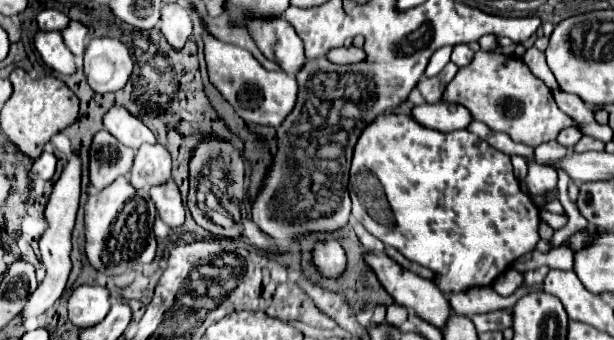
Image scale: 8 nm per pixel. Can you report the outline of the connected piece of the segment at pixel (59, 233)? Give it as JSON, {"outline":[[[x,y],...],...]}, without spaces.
{"outline":[[[72,156],[70,162],[64,168],[60,180],[56,182],[56,186],[52,190],[50,202],[48,202],[46,212],[44,212],[46,220],[48,220],[48,230],[40,238],[40,260],[46,266],[46,276],[40,282],[40,286],[36,288],[38,294],[32,294],[28,298],[28,304],[22,310],[24,320],[26,318],[36,318],[36,316],[44,314],[48,308],[52,308],[54,302],[62,296],[62,292],[66,288],[66,280],[68,280],[68,274],[70,274],[70,268],[72,268],[72,264],[70,264],[70,250],[72,250],[70,236],[72,236],[74,218],[76,218],[76,210],[78,210],[78,198],[80,198],[80,172],[82,172],[80,158]]]}

